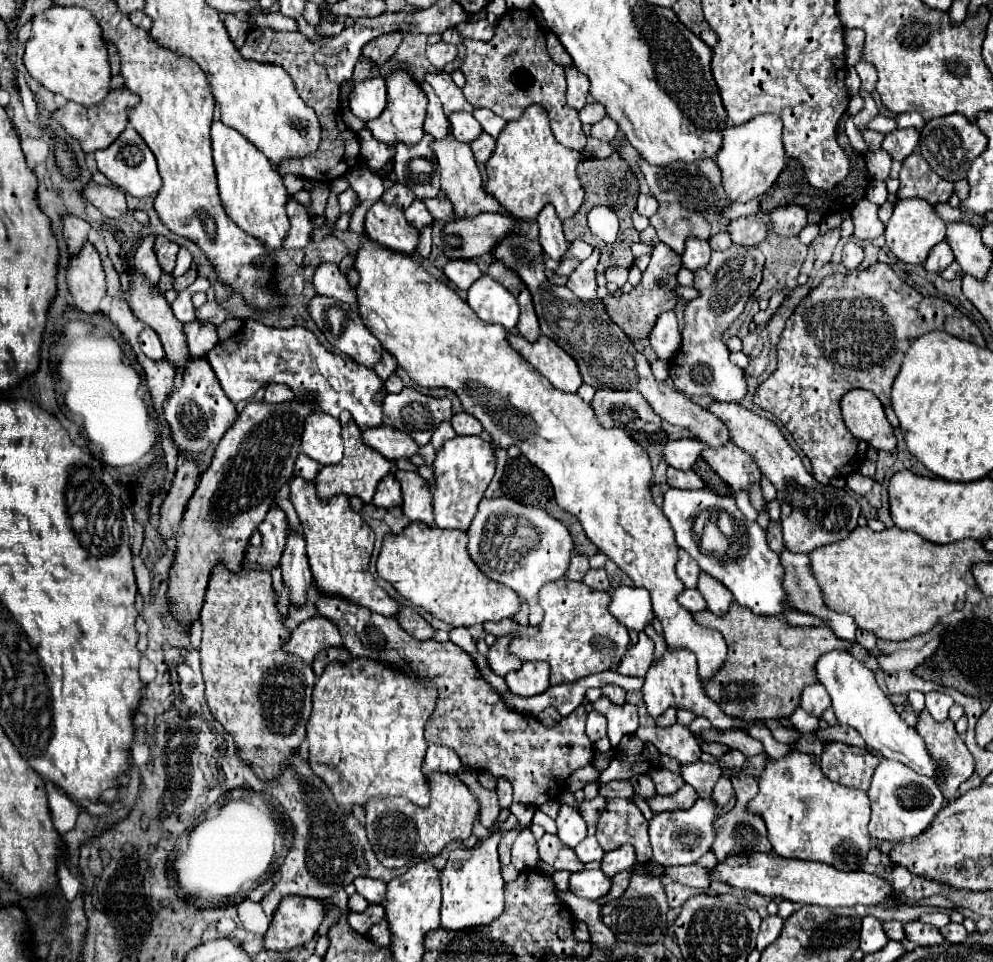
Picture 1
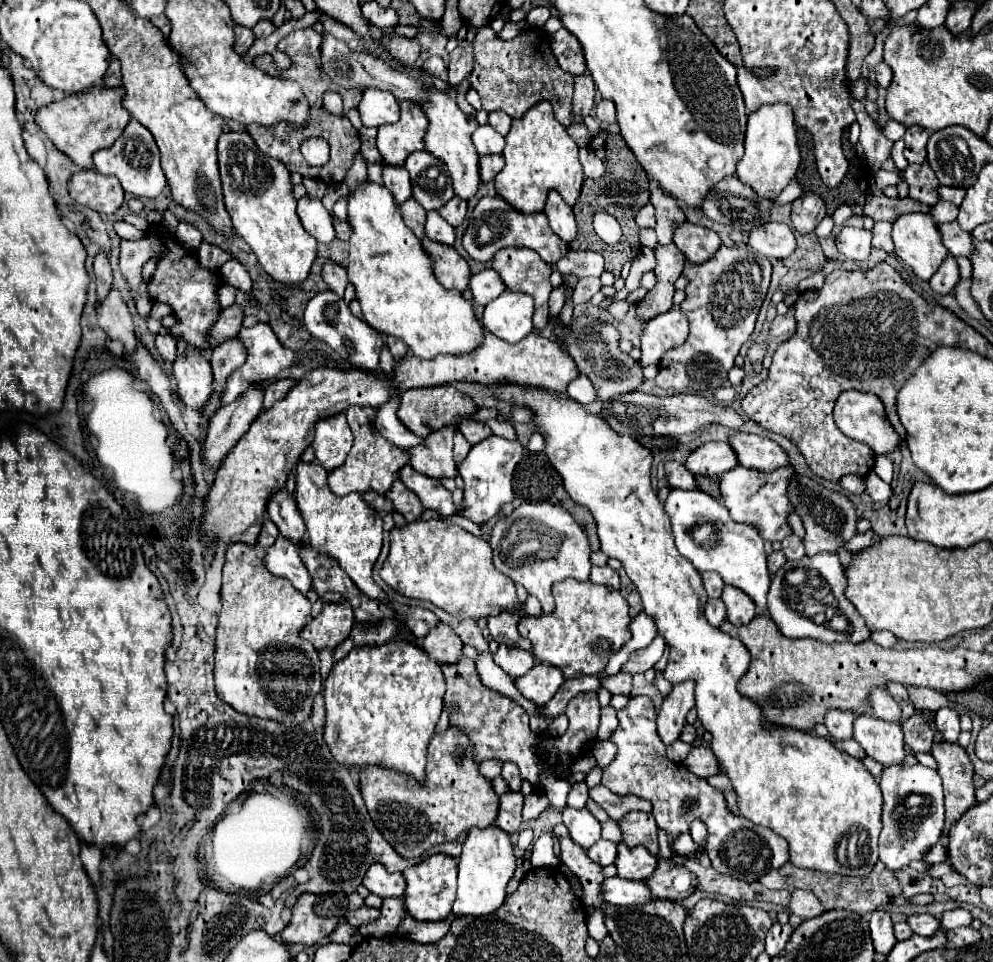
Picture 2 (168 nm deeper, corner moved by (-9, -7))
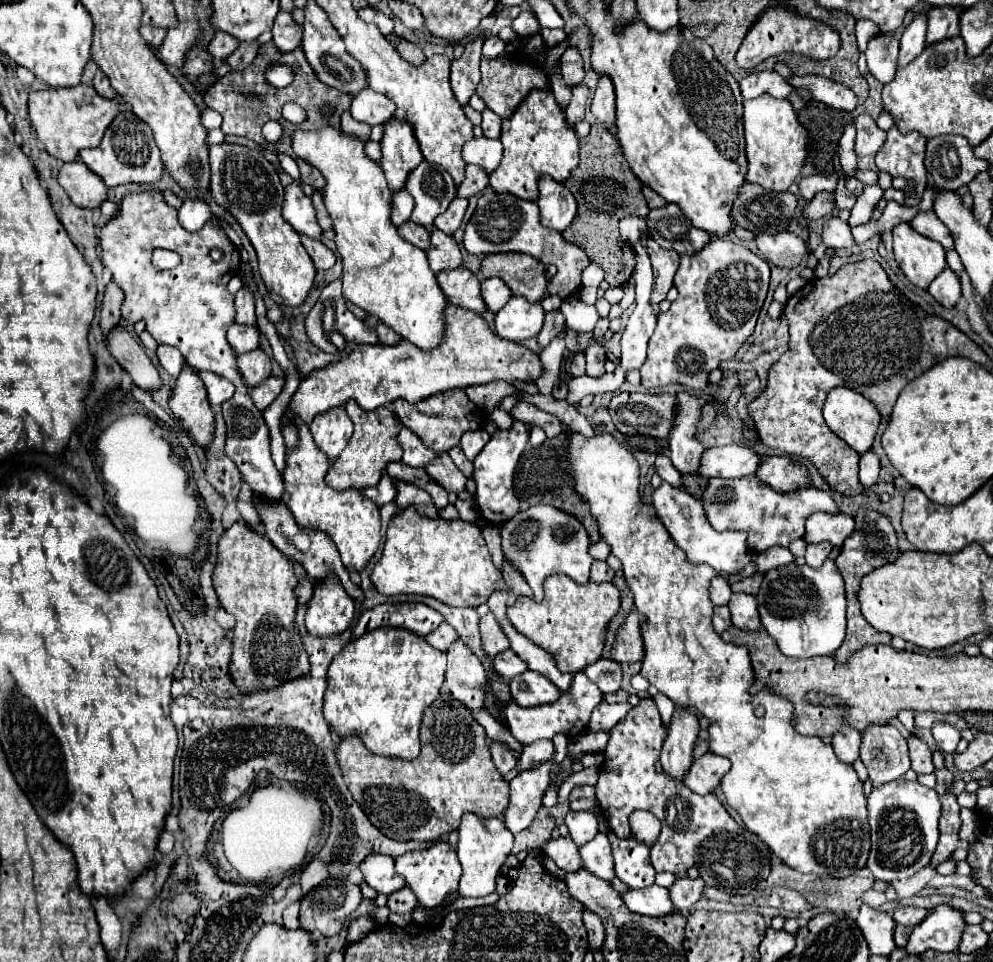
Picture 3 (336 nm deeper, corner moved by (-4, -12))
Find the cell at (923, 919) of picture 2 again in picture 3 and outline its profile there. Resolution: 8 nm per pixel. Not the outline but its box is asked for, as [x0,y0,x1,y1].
[893,907,927,927]

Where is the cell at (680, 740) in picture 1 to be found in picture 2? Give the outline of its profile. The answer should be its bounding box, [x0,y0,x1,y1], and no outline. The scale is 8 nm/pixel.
[684,746,720,778]

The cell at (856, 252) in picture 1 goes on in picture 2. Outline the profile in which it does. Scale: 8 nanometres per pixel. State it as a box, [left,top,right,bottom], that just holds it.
[836,226,872,262]

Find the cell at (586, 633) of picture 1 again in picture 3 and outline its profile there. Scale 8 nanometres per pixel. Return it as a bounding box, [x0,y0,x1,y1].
[507,577,621,673]

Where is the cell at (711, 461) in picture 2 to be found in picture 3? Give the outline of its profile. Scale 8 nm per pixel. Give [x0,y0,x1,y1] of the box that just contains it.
[699,443,759,479]

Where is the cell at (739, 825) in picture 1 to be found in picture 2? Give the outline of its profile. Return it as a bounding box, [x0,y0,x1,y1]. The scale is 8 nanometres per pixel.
[602,696,788,882]

